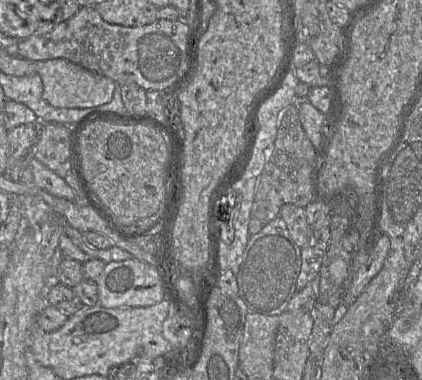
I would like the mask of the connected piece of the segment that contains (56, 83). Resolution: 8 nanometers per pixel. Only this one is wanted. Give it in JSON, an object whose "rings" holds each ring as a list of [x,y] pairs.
{"rings":[[[67,59],[34,62],[35,72],[43,82],[44,100],[56,108],[95,108],[111,102],[118,84],[109,77],[85,69]]]}

